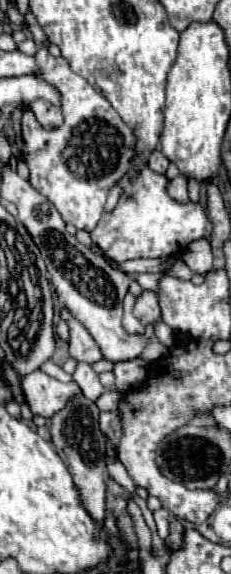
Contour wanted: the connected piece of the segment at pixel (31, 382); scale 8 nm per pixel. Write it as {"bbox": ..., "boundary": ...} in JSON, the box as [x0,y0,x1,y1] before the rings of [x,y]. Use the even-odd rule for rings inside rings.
{"bbox":[19,369,79,419],"boundary":[[[41,369],[19,379],[25,403],[31,407],[33,415],[41,415],[45,419],[53,417],[63,409],[63,405],[79,393],[79,385],[75,381],[61,383]]]}

